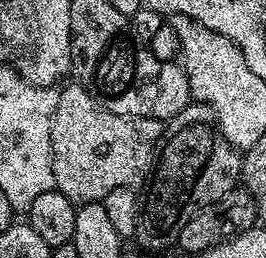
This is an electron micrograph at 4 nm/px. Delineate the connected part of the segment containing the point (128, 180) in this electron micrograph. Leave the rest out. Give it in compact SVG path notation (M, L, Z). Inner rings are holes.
M84 84L65 85L50 128L56 189L71 202L103 202L114 188L140 188L152 173L165 123L158 118L131 118L110 112Z

